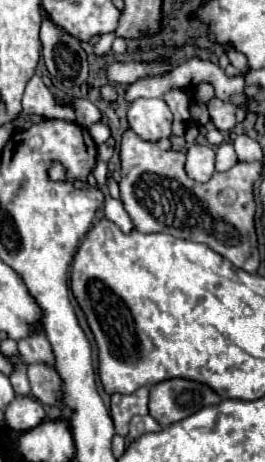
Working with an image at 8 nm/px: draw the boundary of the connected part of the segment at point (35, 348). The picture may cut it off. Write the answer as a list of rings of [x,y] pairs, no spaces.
[[[42,332],[20,340],[18,342],[18,352],[20,352],[20,358],[26,364],[54,366],[54,362],[52,362],[52,346],[48,346],[48,340],[46,340],[46,336]]]

